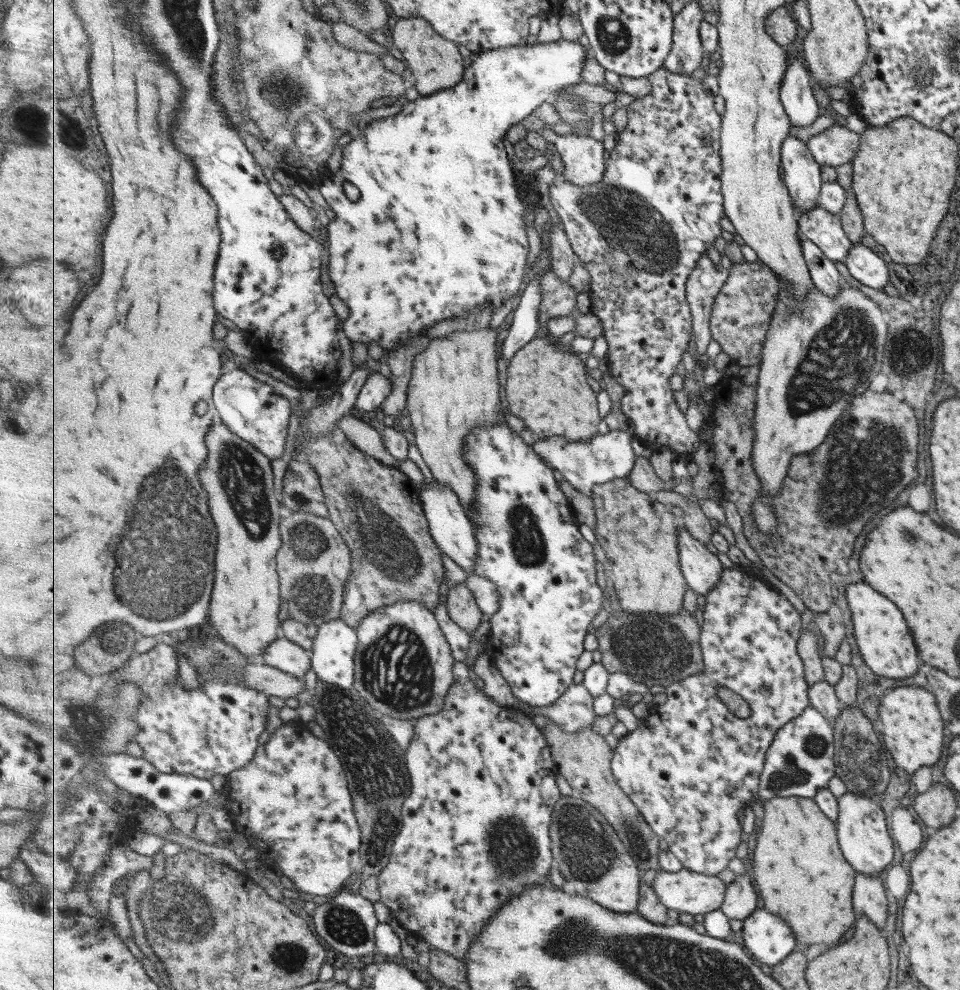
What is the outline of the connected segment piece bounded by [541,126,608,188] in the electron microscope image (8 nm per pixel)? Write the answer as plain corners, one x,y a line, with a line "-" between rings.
549,126
541,133
554,144
559,156
564,160
566,168
562,179
565,182
575,184
579,188
603,182
608,159
605,159
605,146
602,140
573,133
559,135
551,131

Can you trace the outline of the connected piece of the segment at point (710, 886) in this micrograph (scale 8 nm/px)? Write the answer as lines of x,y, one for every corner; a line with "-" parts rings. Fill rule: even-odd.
684,868
679,872
659,872
652,887
667,908
697,916
722,907
728,884
715,875

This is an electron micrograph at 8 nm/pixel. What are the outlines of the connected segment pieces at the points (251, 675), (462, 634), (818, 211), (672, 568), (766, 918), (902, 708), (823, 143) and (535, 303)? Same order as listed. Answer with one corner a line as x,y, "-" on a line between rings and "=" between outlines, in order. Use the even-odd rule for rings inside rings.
253,664
245,668
241,680
245,682
245,686
249,686
253,690
259,690
259,693
263,692
267,696
284,700
297,697
301,692
305,692
307,688
305,680
295,678
295,676
267,664
262,666
=
447,600
445,603
439,604
435,614
447,640
451,643
451,650
453,650
453,658
457,662
464,663
467,665
469,660
470,644
472,643
471,635
463,630
448,613
=
815,206
809,213
799,215
798,221
802,240
811,240
833,262
844,260
852,242
843,232
839,215
=
628,477
615,478
614,481
606,483
600,482
594,486
591,497
594,500
597,515
597,526
594,531
611,564
615,577
612,585
616,589
621,606
631,614
672,615
681,612
688,582
682,569
681,549
678,546
679,526
677,526
677,519
671,514
670,508
657,502
651,493
643,492
633,486
=
765,908
757,909
744,921
743,936
739,939
759,962
766,964
770,968
782,963
795,950
798,941
791,925
=
917,686
895,688
879,700
879,722
881,734
887,750
891,752
895,764
905,772
915,772
921,766
931,766
937,762
943,746
943,724
935,706
933,694
=
839,123
812,136
807,143
815,162
821,166
836,167
851,162
860,140
861,135
=
535,276
524,290
519,305
512,314
512,325
503,345
503,367
525,346
529,344
542,325
541,276

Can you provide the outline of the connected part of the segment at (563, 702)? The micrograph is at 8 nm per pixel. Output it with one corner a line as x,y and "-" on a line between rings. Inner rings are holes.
581,683
573,684
554,705
529,707
535,717
547,716
569,734
575,734
595,723
598,718
595,701
596,698

